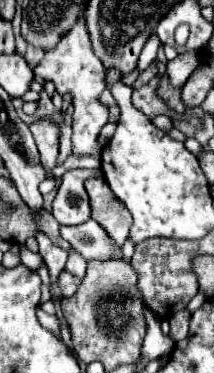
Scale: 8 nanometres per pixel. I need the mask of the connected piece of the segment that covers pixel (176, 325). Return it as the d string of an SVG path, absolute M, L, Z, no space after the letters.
M184 309L182 311L177 311L174 315L169 318L170 332L169 337L178 342L185 339L189 335L189 319L191 313Z

